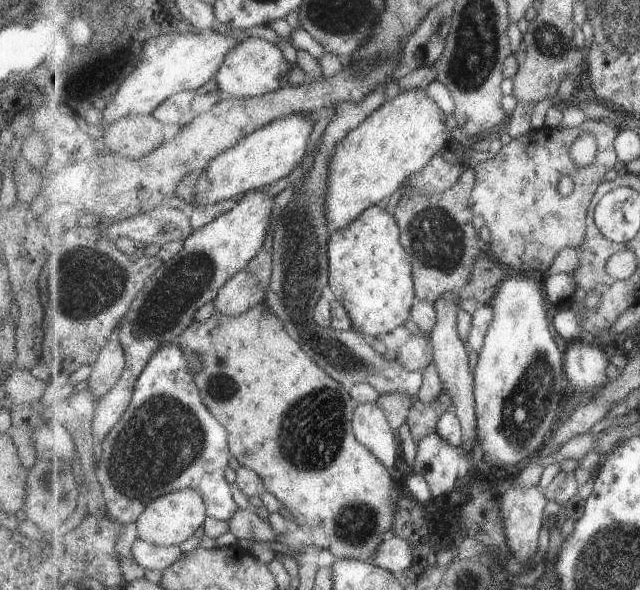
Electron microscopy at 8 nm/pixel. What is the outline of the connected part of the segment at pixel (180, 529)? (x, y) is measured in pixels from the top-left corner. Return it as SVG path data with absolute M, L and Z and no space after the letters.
M190 488L166 494L158 498L138 520L136 526L139 532L139 539L154 546L176 546L182 544L188 538L194 537L198 528L205 526L208 518L204 496L198 490Z

